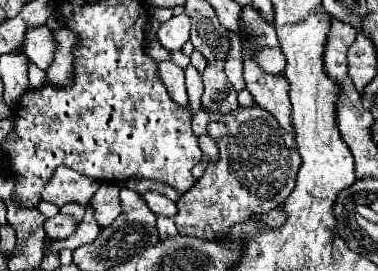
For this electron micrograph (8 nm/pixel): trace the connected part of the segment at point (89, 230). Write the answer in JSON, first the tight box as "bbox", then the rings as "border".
{"bbox":[50,208,101,253],"border":[[[87,208],[83,222],[77,226],[77,232],[65,240],[50,242],[50,252],[59,253],[63,249],[74,251],[75,248],[79,248],[81,244],[93,242],[99,232],[101,232],[101,230],[99,230],[99,226],[95,224],[95,218],[93,218],[93,214],[91,214],[91,208]]]}

